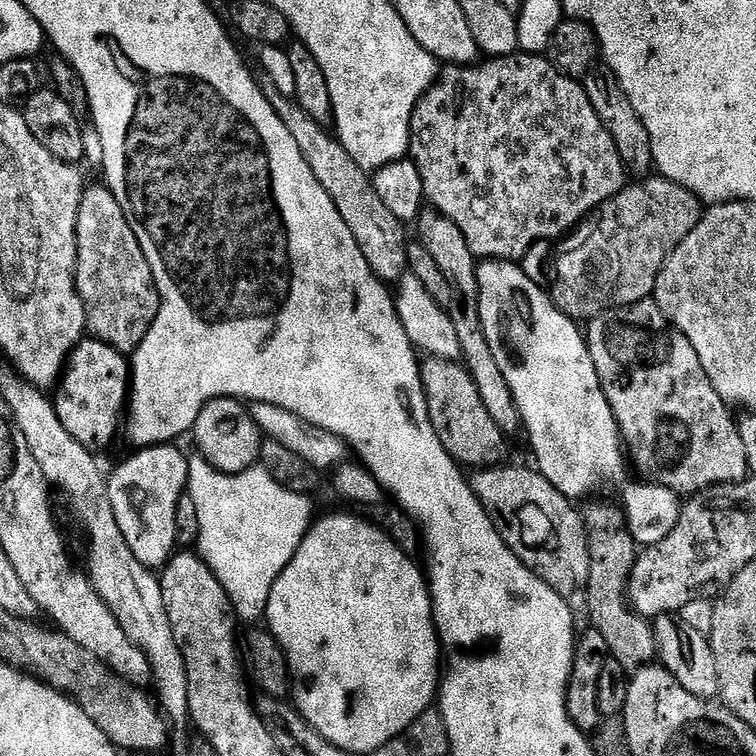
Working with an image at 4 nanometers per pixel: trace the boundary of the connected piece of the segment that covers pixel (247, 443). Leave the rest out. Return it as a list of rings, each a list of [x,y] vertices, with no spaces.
[[[223,396],[212,400],[204,407],[202,414],[198,414],[191,435],[196,436],[199,455],[204,457],[210,466],[226,474],[238,474],[248,468],[257,467],[260,459],[260,447],[265,437],[260,435],[260,428],[254,422],[249,405],[239,399]]]

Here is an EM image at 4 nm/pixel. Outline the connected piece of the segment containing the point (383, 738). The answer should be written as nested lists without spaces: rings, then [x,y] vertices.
[[[336,512],[333,516],[324,516],[315,521],[309,528],[306,538],[302,538],[302,546],[290,558],[286,570],[274,582],[274,590],[270,590],[270,602],[266,613],[266,628],[280,644],[284,657],[288,660],[288,670],[292,674],[290,689],[294,707],[326,738],[326,742],[334,742],[334,746],[342,746],[342,750],[350,750],[353,754],[368,752],[374,754],[386,742],[390,742],[414,718],[429,711],[438,696],[438,689],[442,683],[442,649],[440,638],[436,634],[436,621],[432,618],[432,594],[428,587],[425,573],[416,565],[417,561],[408,556],[394,543],[384,531],[372,523],[371,519],[351,516],[348,512]]]

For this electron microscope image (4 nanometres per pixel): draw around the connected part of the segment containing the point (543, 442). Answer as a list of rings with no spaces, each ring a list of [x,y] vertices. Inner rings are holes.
[[[486,260],[477,267],[476,273],[478,274],[478,290],[480,291],[482,328],[486,330],[486,342],[490,342],[490,350],[494,350],[494,359],[498,362],[498,370],[502,370],[502,374],[510,386],[512,397],[520,411],[523,431],[525,433],[528,431],[528,440],[532,443],[533,454],[536,455],[535,467],[562,495],[567,496],[573,502],[580,502],[583,496],[598,491],[603,484],[622,483],[628,476],[628,468],[630,472],[630,464],[626,459],[624,442],[620,439],[620,427],[616,424],[612,407],[608,401],[608,392],[605,385],[600,383],[600,369],[597,357],[588,349],[588,342],[581,325],[573,320],[571,316],[566,315],[552,301],[551,295],[543,287],[531,281],[519,263],[510,260]]]

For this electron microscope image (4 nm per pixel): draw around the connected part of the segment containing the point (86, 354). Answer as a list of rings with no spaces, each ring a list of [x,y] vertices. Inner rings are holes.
[[[85,338],[72,349],[72,355],[66,361],[66,367],[55,392],[56,413],[62,426],[66,426],[70,438],[74,438],[74,442],[82,442],[82,446],[86,446],[88,452],[101,454],[100,452],[106,451],[115,442],[119,432],[121,435],[126,424],[126,409],[130,404],[129,357],[125,353],[114,350],[114,346],[110,346],[106,342],[95,338]]]

